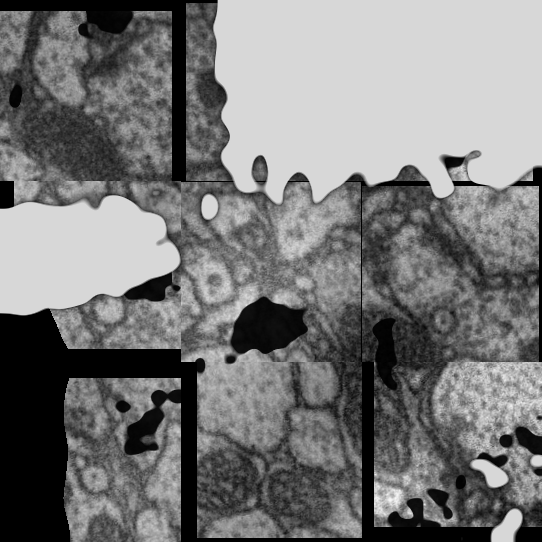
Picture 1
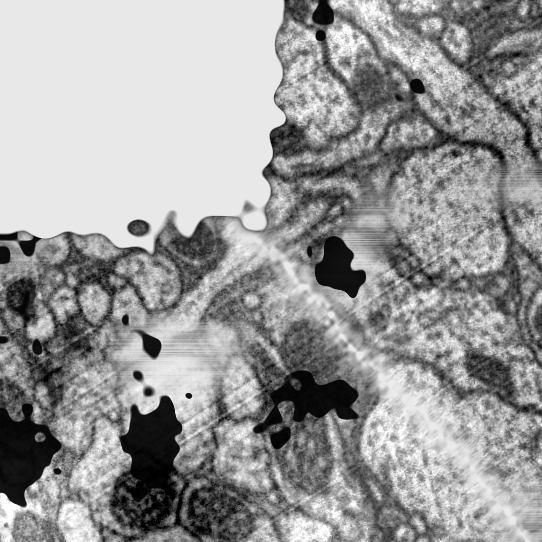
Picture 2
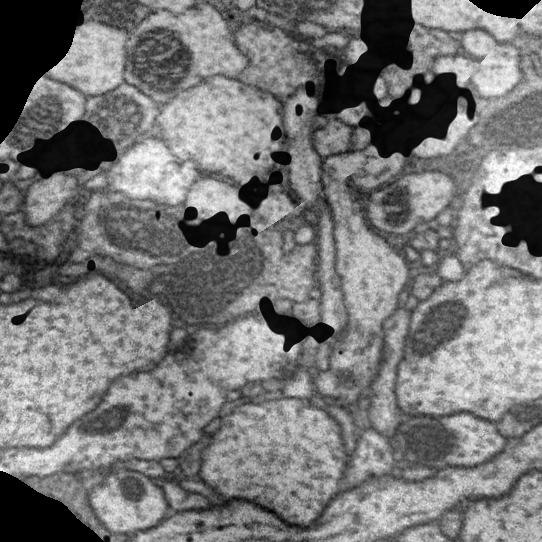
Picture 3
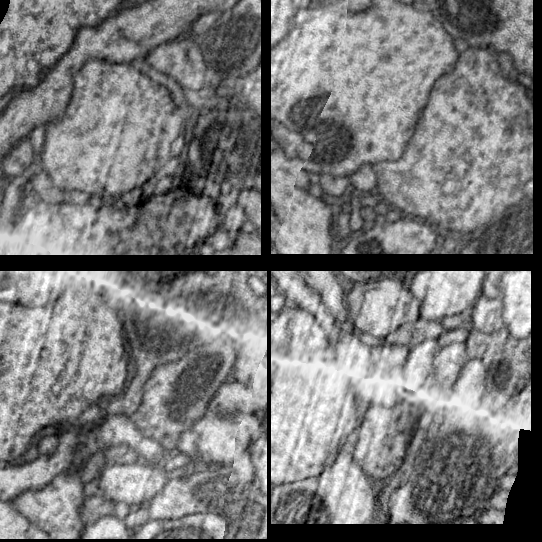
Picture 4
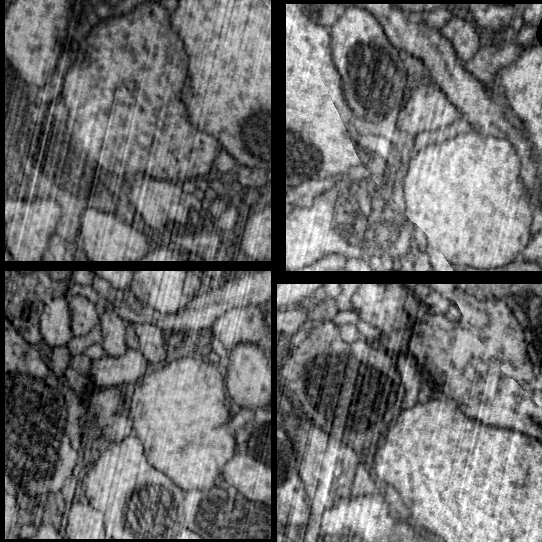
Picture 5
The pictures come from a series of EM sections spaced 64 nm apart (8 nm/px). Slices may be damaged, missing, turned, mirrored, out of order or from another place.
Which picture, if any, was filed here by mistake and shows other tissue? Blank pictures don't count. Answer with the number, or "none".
none

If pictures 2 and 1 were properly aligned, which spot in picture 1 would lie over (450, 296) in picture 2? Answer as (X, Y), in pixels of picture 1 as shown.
(514, 291)

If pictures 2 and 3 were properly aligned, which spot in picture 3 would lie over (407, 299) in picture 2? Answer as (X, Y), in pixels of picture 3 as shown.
(219, 376)

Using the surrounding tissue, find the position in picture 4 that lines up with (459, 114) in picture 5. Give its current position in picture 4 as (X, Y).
(145, 50)

